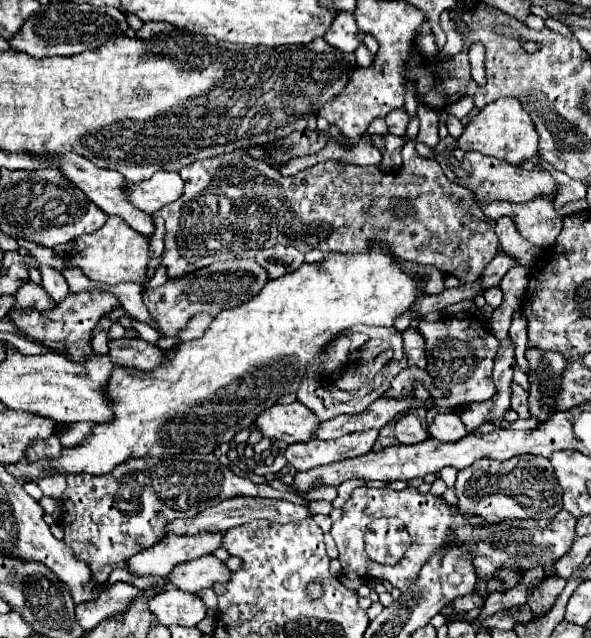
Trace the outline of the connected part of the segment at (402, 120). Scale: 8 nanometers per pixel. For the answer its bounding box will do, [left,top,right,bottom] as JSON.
[386,109,410,135]

